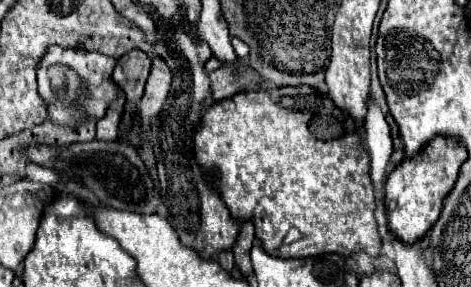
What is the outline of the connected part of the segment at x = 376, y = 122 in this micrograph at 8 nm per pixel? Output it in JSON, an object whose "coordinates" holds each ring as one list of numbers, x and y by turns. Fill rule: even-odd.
{"coordinates":[[369,101,369,113,365,117,365,143,371,159,371,179,377,187,377,205,379,209,383,209,383,183,387,177,387,165,393,143,385,115,373,101]]}

